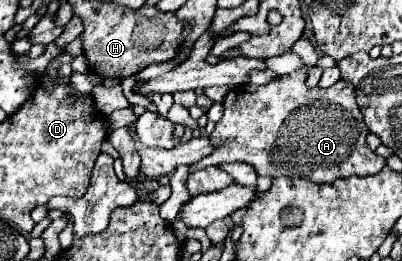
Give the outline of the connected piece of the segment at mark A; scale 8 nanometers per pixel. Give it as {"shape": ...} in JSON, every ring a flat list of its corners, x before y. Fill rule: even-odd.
{"shape":[[300,38,292,46,292,52,304,62,304,66,298,68,296,72,280,76,264,86,240,84,226,94,224,116,220,122,216,122,210,134,210,144,214,146,214,152,204,156,200,162,194,162,190,166,190,172,204,170,208,166,220,166,224,162,246,162,254,166,258,176,308,178,318,184,330,184,338,178,348,178,354,174,372,176,372,174,378,174,386,166,386,160,378,156,374,150,370,150,366,144,368,128,364,122,364,108,358,106,356,102,354,86,350,86,350,82,338,80,330,88,308,88,306,76,308,76,308,70,318,61,319,54,308,38]]}

